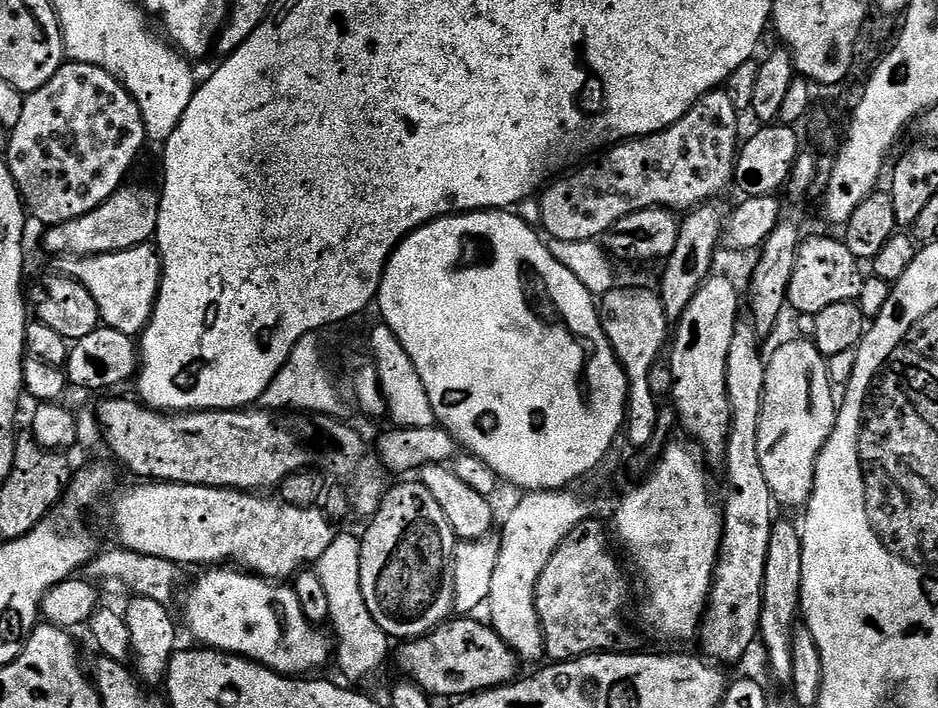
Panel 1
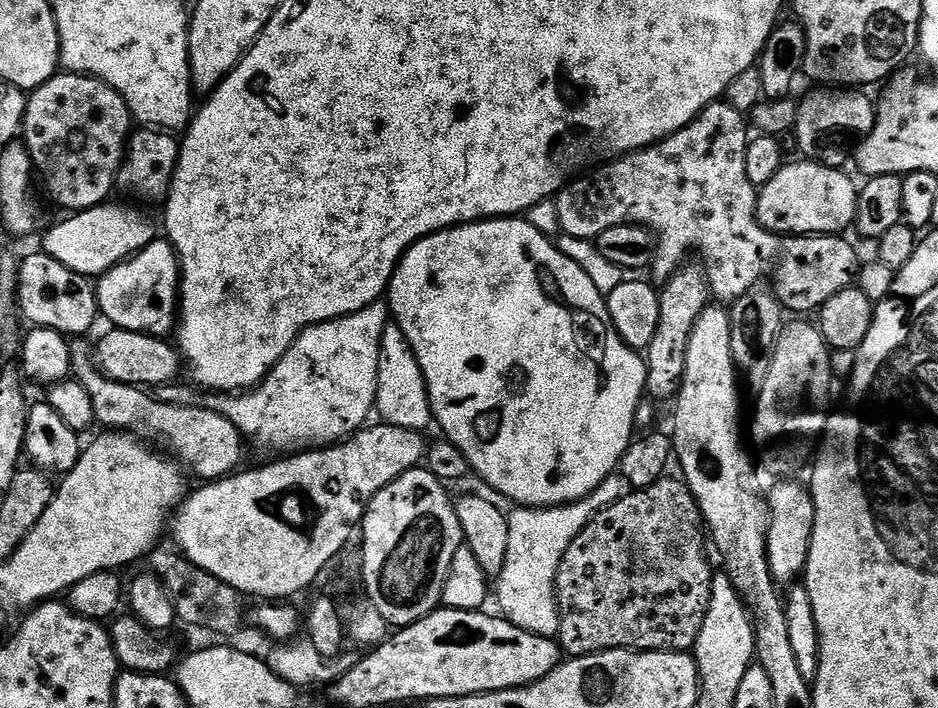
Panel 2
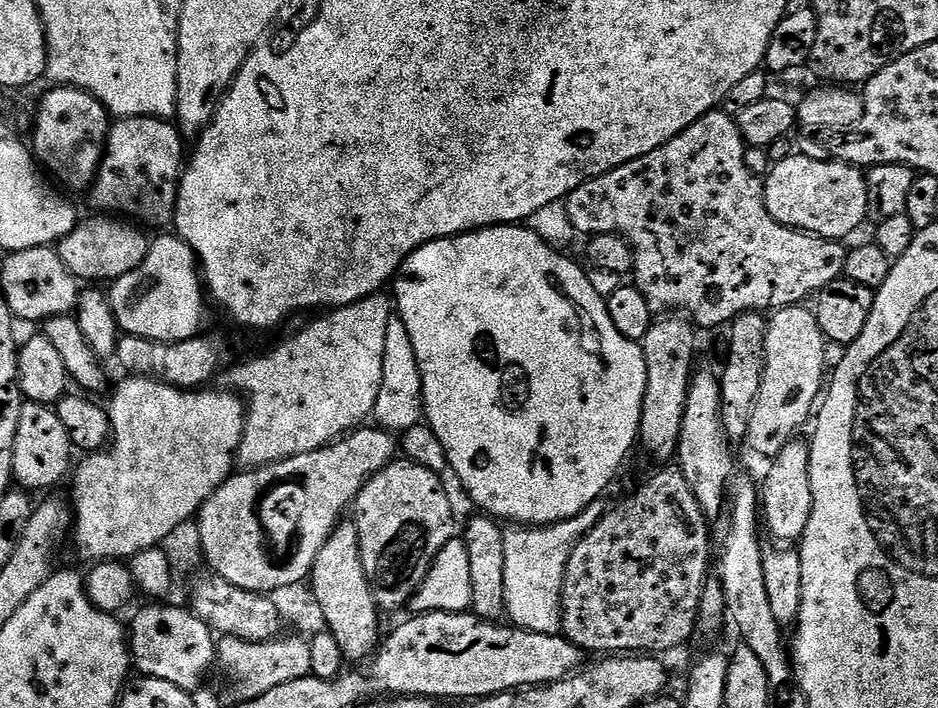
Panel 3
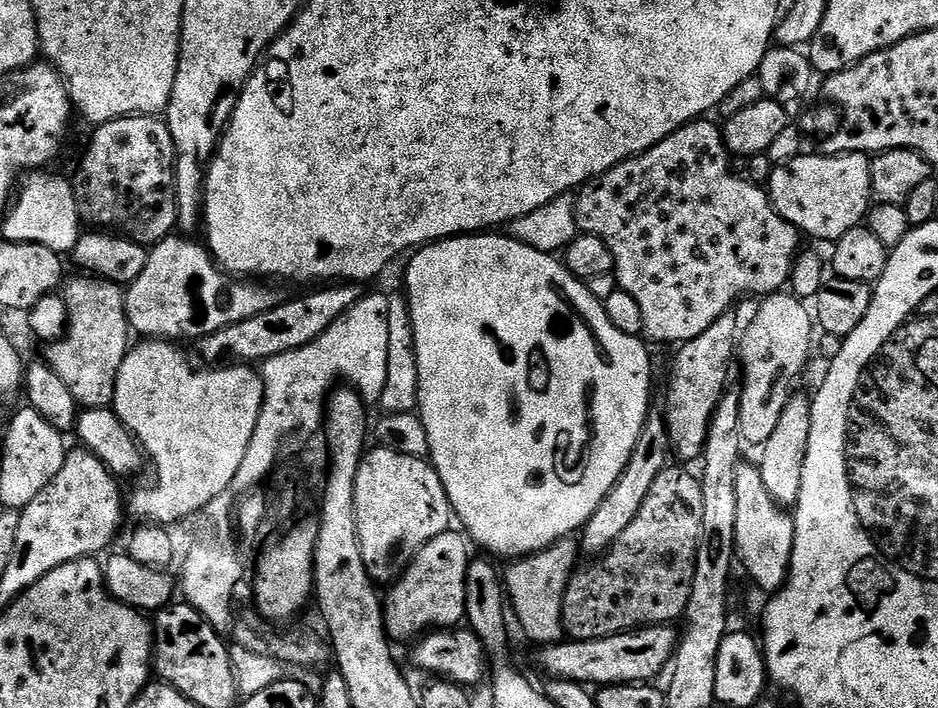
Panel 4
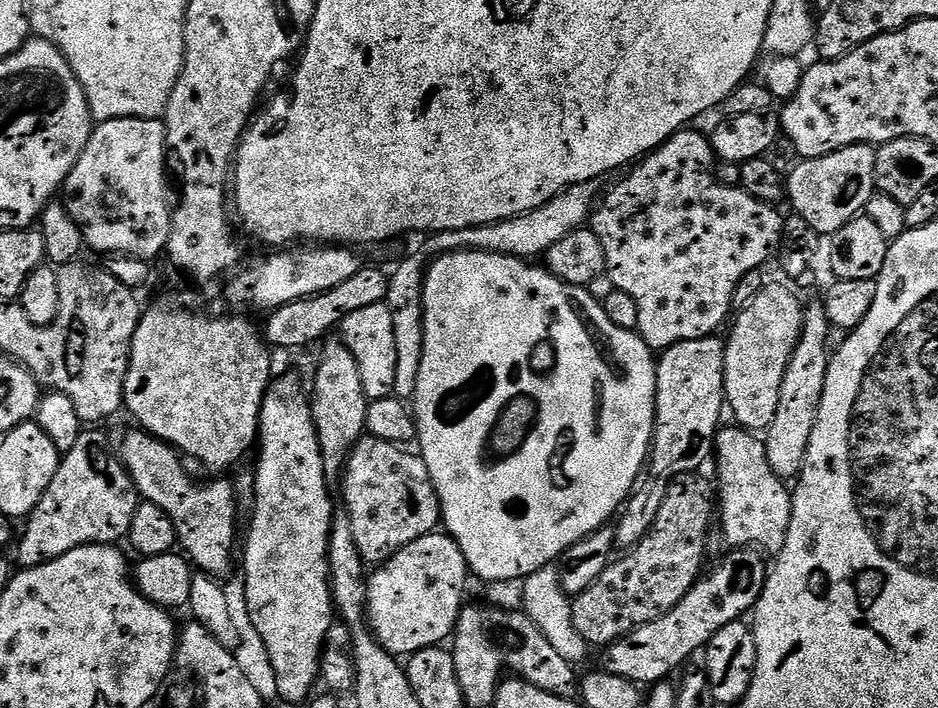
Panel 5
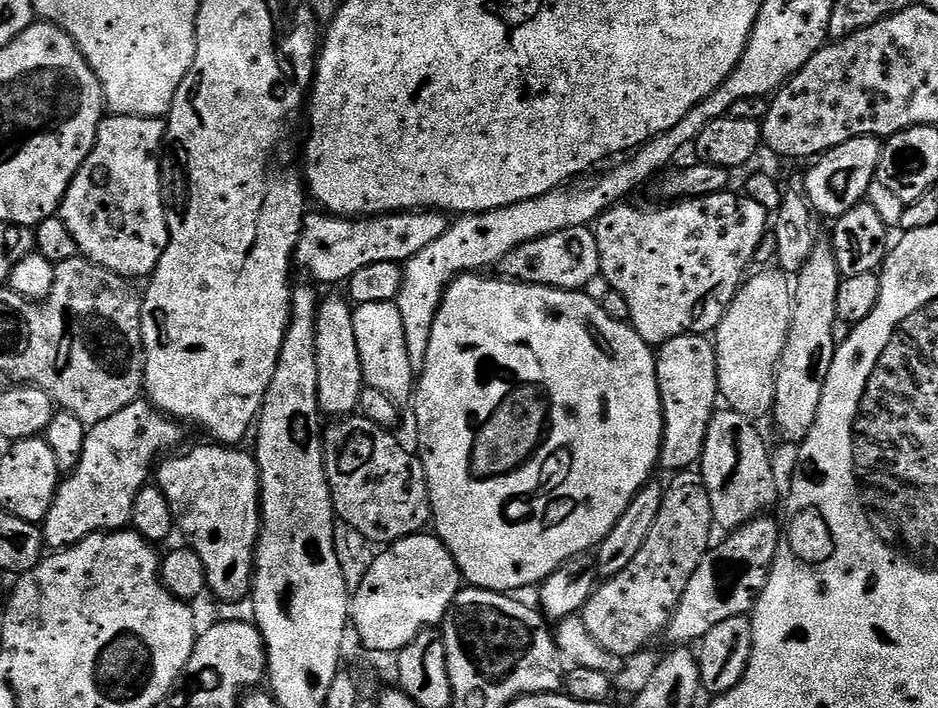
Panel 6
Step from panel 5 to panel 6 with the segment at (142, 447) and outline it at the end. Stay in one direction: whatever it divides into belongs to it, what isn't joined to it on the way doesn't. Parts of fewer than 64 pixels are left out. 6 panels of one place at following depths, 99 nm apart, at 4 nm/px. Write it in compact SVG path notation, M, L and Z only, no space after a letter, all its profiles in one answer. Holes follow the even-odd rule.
M207 443L201 448L181 451L161 459L154 472L154 484L162 490L162 494L166 494L175 527L188 539L185 540L187 547L192 548L198 558L202 558L211 595L216 595L220 600L240 600L243 596L245 599L252 590L256 543L260 537L260 471L251 451L243 452L240 446Z

